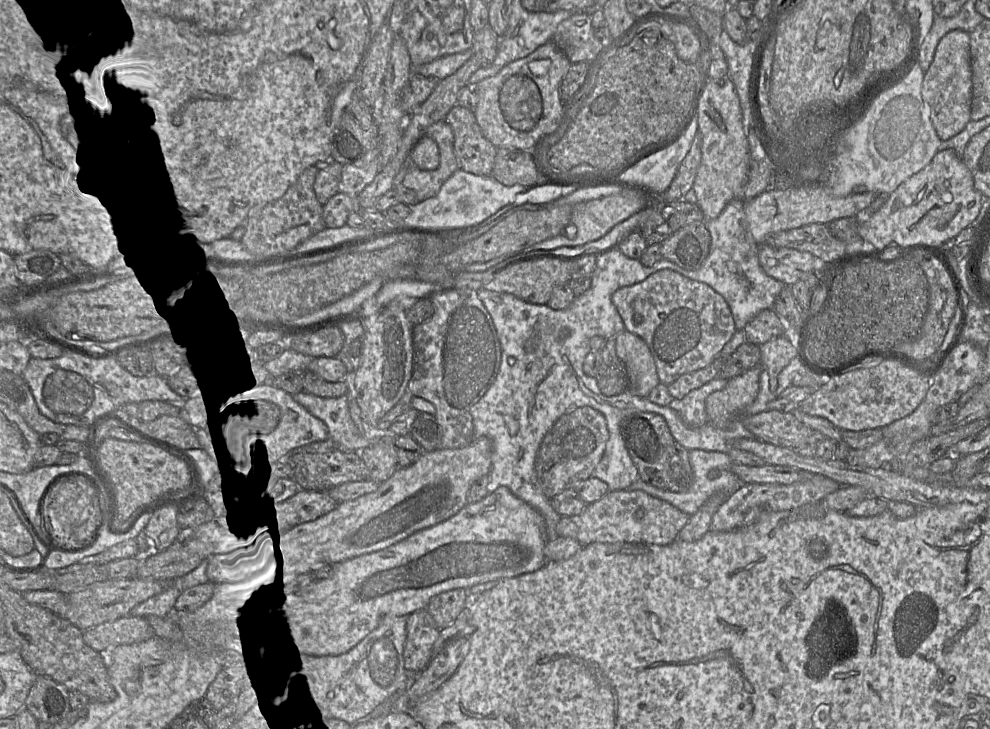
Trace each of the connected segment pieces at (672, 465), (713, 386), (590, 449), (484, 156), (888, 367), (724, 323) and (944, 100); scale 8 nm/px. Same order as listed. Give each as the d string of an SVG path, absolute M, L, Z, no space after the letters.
M651 412L633 413L621 420L620 431L642 481L676 493L689 489L693 477L689 450L674 439L661 415Z
M717 377L700 388L691 390L682 399L673 399L668 406L678 413L687 426L699 427L707 422L707 397L715 391L722 390L727 383L728 380Z
M580 407L561 416L545 435L535 460L538 485L544 495L552 499L591 477L602 459L608 439L606 419L592 407Z
M456 104L445 120L453 130L459 168L479 176L491 175L498 148L483 135L474 111Z
M899 359L882 360L869 366L831 376L827 383L804 399L798 409L845 430L882 428L915 411L924 400L935 374Z
M662 269L645 280L621 287L612 302L624 322L625 330L636 334L648 345L654 358L660 383L669 385L681 375L710 365L737 331L726 300L709 285L687 278L671 269Z
M963 30L948 32L939 41L933 61L923 77L921 96L930 108L930 119L941 141L960 133L971 120L972 70L969 46L969 33Z

